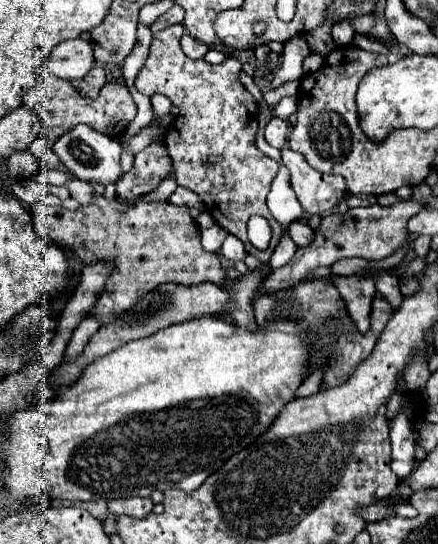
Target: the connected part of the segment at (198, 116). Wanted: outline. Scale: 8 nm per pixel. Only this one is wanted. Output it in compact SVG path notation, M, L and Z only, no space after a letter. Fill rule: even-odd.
M172 25L154 35L150 55L136 77L136 89L144 95L162 93L180 109L164 137L164 145L174 163L176 183L198 193L216 223L246 245L246 253L268 261L282 237L282 227L266 207L266 193L278 173L278 163L256 147L257 103L238 81L242 67L236 57L226 57L220 65L194 61L182 53L180 37L182 25ZM252 215L264 217L272 227L272 243L266 251L254 249L246 237L246 223Z

